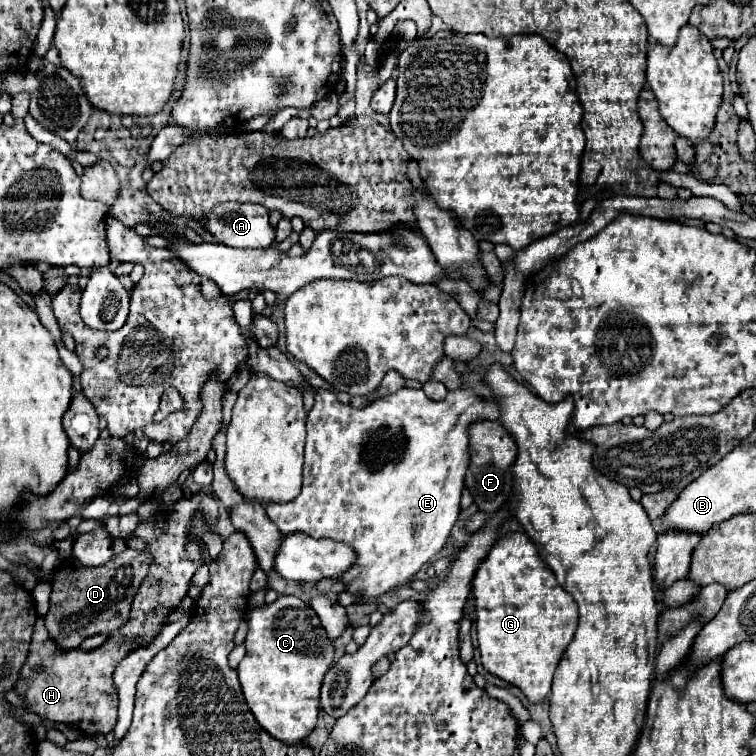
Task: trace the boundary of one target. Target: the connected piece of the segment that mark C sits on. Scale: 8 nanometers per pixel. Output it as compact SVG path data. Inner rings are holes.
M282 595L274 603L266 603L254 611L250 611L248 621L248 637L246 637L246 657L238 665L240 685L246 697L250 711L254 713L258 725L266 729L274 739L294 745L302 743L316 727L318 711L320 711L320 687L326 671L334 663L334 645L328 639L318 615L314 609L294 595Z

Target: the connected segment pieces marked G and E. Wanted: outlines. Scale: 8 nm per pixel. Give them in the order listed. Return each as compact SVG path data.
M524 533L498 539L480 563L472 585L484 669L518 687L532 703L548 699L552 675L578 625L576 601L558 585L552 569Z
M318 389L316 391L316 401L312 411L308 413L306 419L306 429L308 429L308 439L306 439L306 459L304 459L304 485L300 495L290 501L290 503L266 503L266 513L268 517L278 525L278 529L282 531L282 535L288 533L298 533L304 531L310 537L330 537L334 541L342 541L354 547L354 551L358 553L358 559L354 563L352 569L348 569L340 581L344 581L348 585L346 591L350 593L360 593L362 599L372 599L372 597L380 597L384 593L388 593L390 589L402 587L408 581L414 579L416 571L428 561L432 559L444 545L446 539L450 535L450 529L454 527L458 513L460 513L460 493L464 489L464 473L468 469L470 463L470 437L468 437L468 427L476 421L484 421L484 419L498 419L500 411L498 411L498 403L496 401L484 401L482 397L478 397L474 391L470 389L456 389L456 391L448 391L446 399L442 401L432 401L428 399L422 389L400 389L398 393L386 395L378 401L374 401L372 405L364 407L364 409L354 409L350 405L344 405L336 399L336 395L332 391L326 389Z

